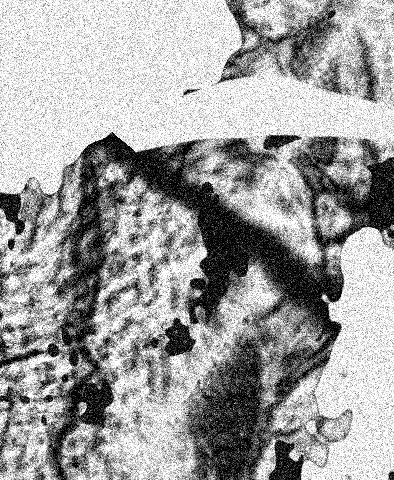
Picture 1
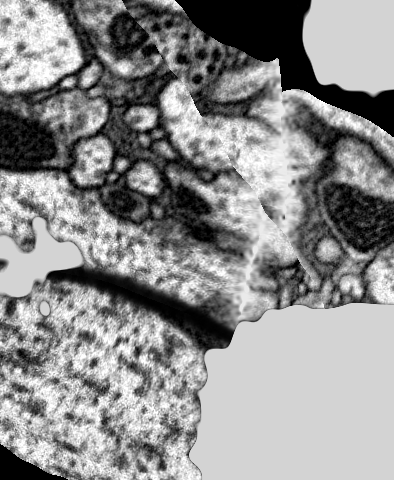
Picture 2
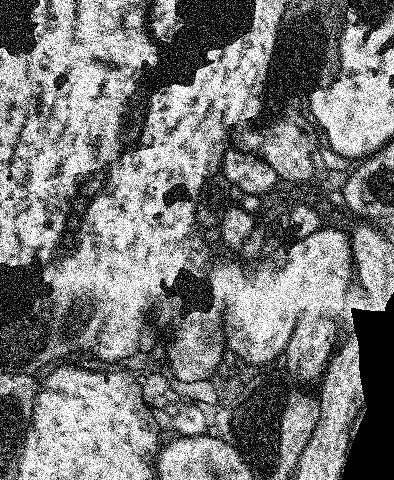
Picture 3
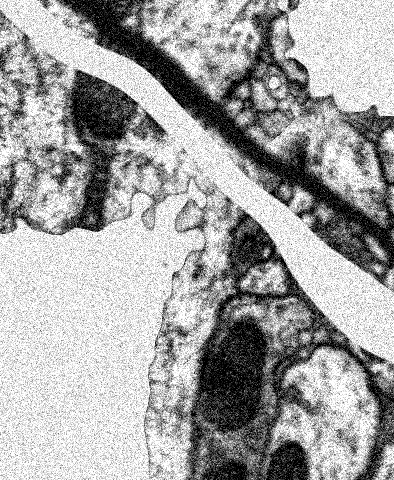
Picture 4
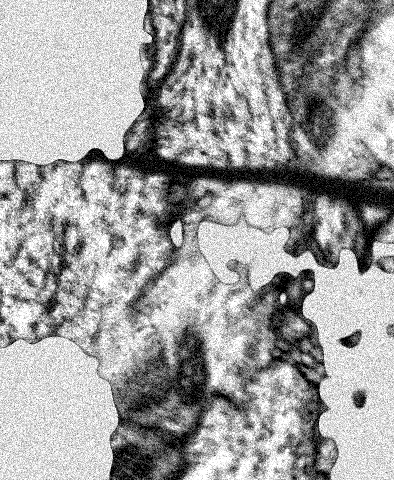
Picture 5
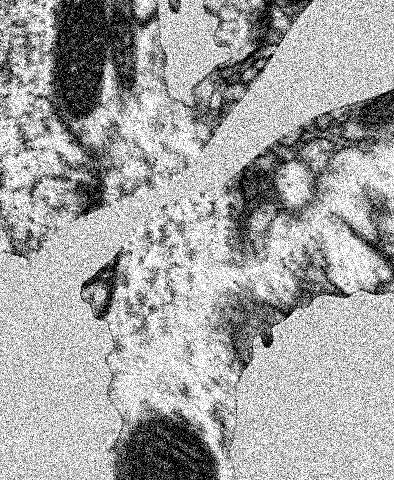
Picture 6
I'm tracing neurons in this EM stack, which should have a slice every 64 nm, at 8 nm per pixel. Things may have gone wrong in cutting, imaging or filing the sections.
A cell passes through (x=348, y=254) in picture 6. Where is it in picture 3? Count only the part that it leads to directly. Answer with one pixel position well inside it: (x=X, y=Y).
(x=306, y=219)

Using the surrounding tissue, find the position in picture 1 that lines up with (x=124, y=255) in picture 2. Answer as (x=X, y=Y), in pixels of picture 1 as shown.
(x=172, y=223)

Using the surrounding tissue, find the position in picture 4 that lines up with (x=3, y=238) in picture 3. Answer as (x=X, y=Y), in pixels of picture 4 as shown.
(x=33, y=149)

